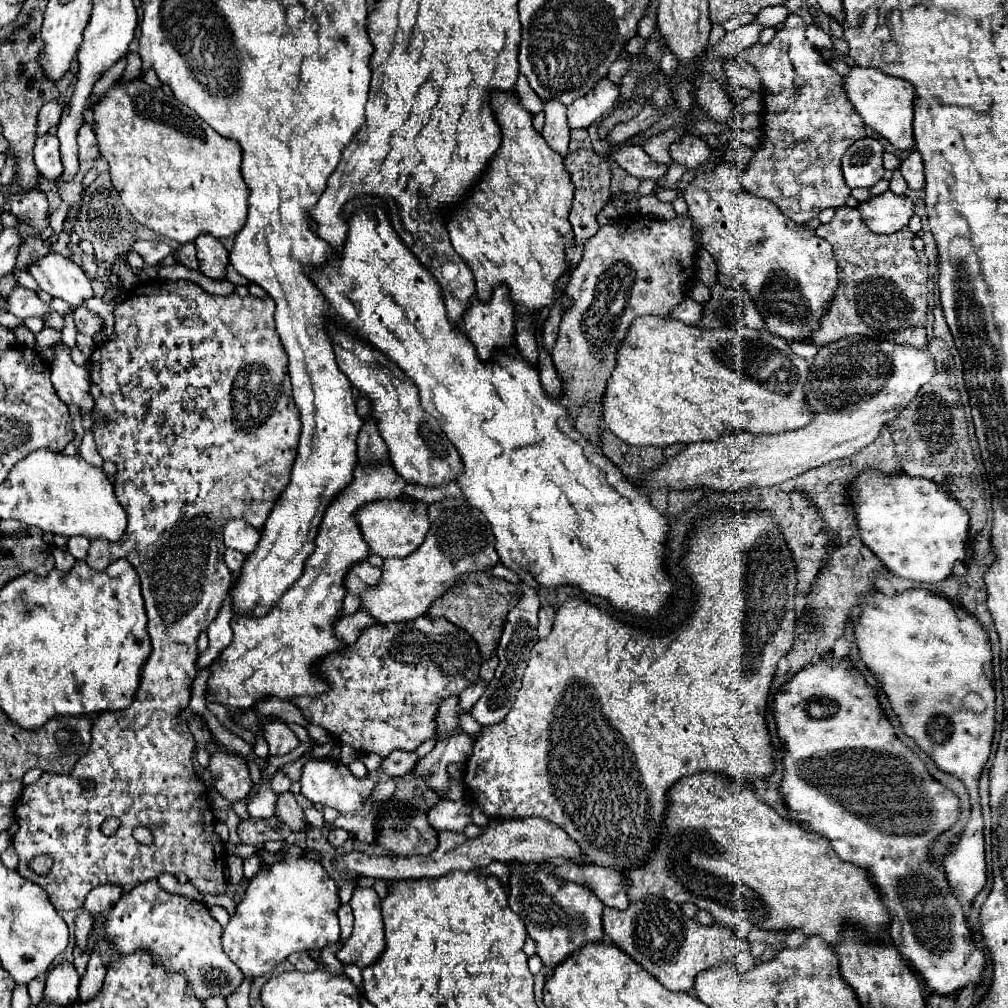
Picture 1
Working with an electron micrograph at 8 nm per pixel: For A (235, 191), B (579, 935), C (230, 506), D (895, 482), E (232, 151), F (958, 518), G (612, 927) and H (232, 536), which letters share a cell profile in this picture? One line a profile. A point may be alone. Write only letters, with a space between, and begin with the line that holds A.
A E
B
C
D F
G
H

